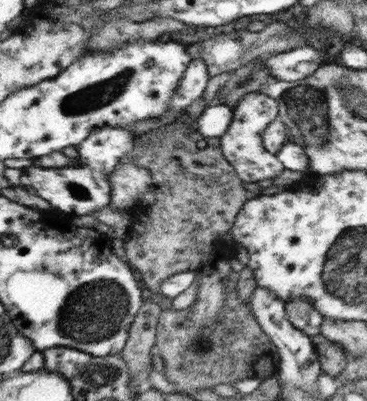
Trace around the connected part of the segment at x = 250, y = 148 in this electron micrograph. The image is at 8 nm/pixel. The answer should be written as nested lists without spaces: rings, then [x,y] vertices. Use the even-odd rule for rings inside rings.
[[[262,91],[245,96],[233,112],[232,122],[228,130],[220,136],[222,154],[237,171],[240,179],[249,187],[263,180],[273,180],[282,173],[282,162],[272,152],[264,148],[262,133],[270,122],[280,115],[280,105],[276,99],[264,95]]]

